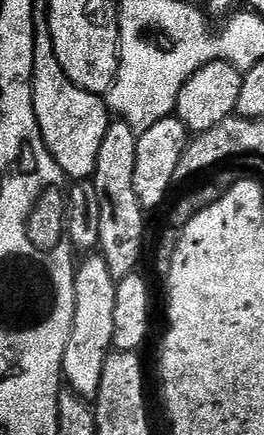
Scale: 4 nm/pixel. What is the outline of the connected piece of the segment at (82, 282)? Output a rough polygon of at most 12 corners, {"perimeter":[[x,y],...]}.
{"perimeter":[[93,253],[73,276],[68,390],[93,401],[114,350],[115,293]]}

